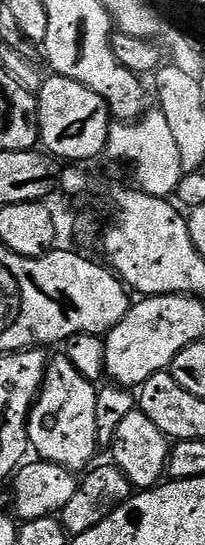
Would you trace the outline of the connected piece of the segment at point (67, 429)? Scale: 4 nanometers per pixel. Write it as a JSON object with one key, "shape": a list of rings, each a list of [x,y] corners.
{"shape":[[[60,353],[60,356],[55,359],[55,357],[49,358],[48,360],[48,368],[46,369],[46,373],[44,374],[44,384],[40,387],[40,395],[36,399],[36,404],[32,407],[32,412],[28,414],[28,441],[33,452],[37,451],[39,458],[46,463],[57,463],[58,465],[62,465],[65,469],[73,473],[84,473],[89,470],[93,466],[94,460],[92,458],[95,457],[96,453],[98,453],[98,446],[96,438],[98,437],[97,430],[97,422],[95,420],[95,403],[96,396],[98,392],[98,387],[95,382],[91,379],[87,379],[86,377],[82,377],[82,373],[78,373],[78,369],[74,369],[74,365],[70,365],[70,361],[68,360],[67,354]]]}

